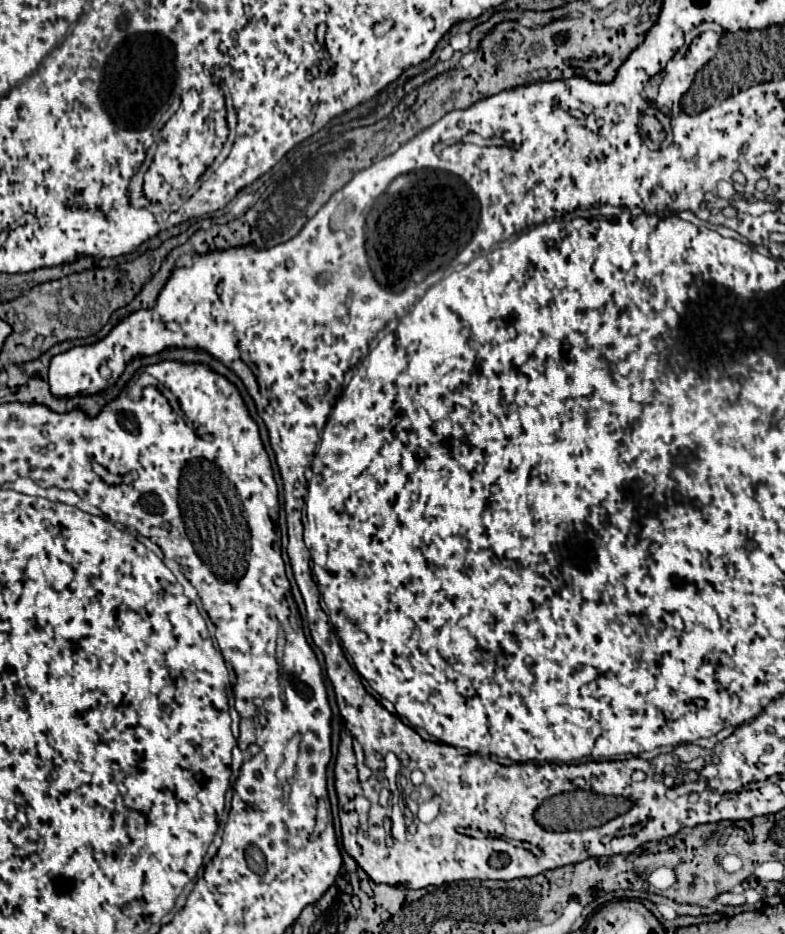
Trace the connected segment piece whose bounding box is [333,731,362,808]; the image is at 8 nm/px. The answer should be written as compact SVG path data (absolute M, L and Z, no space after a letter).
M341 731L333 773L335 773L335 791L339 807L343 808L343 804L346 804L347 801L351 801L357 795L362 795L362 783L359 783L357 769L355 769L351 735L347 731Z

